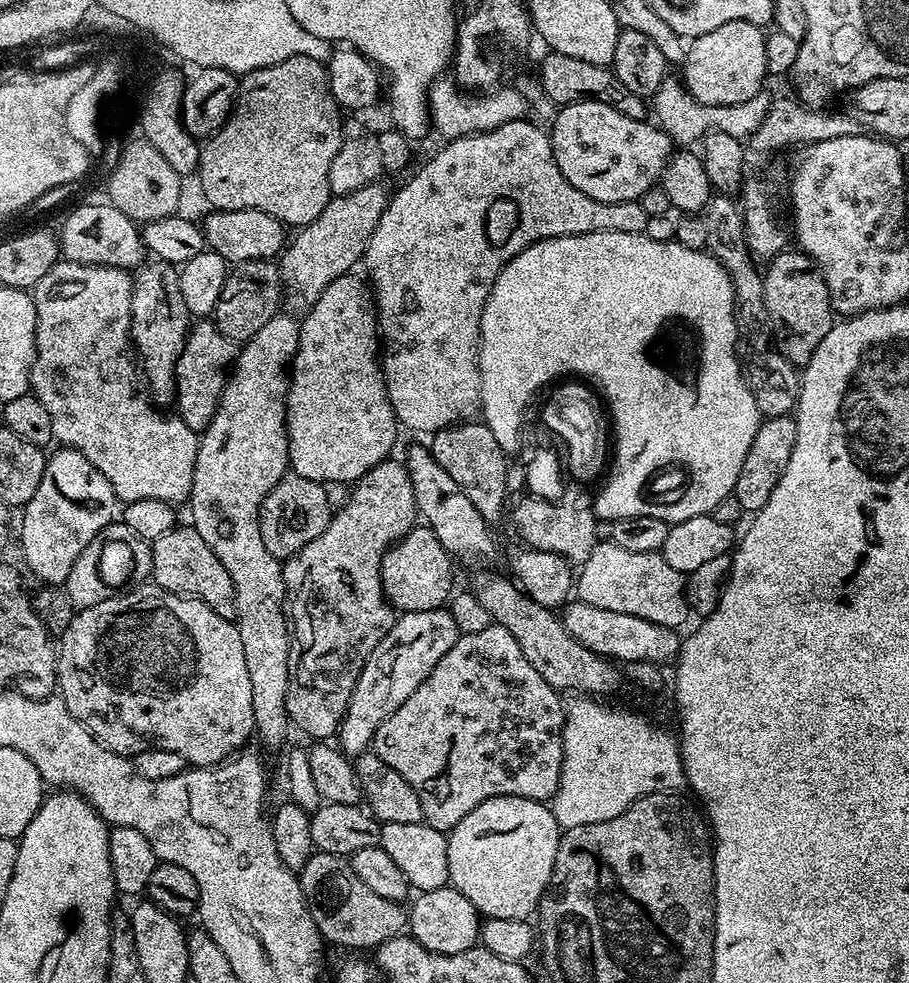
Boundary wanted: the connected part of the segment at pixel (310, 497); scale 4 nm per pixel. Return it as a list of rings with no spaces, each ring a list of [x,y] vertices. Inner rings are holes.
[[[288,472],[263,499],[259,512],[260,533],[266,550],[274,554],[276,560],[288,560],[298,550],[302,550],[302,546],[314,542],[314,538],[326,530],[334,515],[328,492],[329,489],[320,481]]]

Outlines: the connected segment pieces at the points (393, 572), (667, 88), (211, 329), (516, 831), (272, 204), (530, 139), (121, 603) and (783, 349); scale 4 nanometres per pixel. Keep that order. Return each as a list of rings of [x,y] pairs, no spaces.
[[[427,526],[411,528],[404,537],[395,541],[384,553],[380,577],[384,587],[384,597],[393,609],[405,612],[421,612],[443,608],[453,595],[452,588],[453,557],[438,542],[438,538]]]
[[[666,76],[659,84],[658,90],[650,98],[650,108],[654,110],[655,123],[663,129],[673,143],[678,146],[690,146],[692,142],[701,141],[704,136],[712,130],[724,132],[736,140],[749,139],[751,135],[762,124],[772,101],[767,91],[761,90],[754,98],[744,103],[736,103],[734,106],[710,106],[709,104],[698,103],[683,83],[676,77]]]
[[[197,319],[189,327],[188,341],[184,343],[184,349],[176,367],[174,408],[180,420],[186,422],[186,426],[190,426],[190,430],[202,434],[210,426],[237,355],[237,345],[228,340],[211,319]]]
[[[495,796],[474,806],[447,833],[451,887],[466,894],[481,917],[528,920],[548,889],[561,831],[551,807],[538,800]]]
[[[286,58],[286,62],[278,62],[274,66],[266,66],[253,72],[243,73],[238,84],[236,103],[232,105],[232,113],[228,115],[228,121],[216,131],[216,135],[207,137],[206,143],[200,150],[198,177],[200,176],[200,188],[204,191],[205,198],[212,203],[213,209],[221,212],[233,212],[234,210],[249,208],[250,210],[262,210],[266,214],[278,218],[286,226],[292,226],[292,224],[303,226],[314,222],[314,218],[318,218],[318,214],[322,214],[322,210],[333,197],[330,190],[330,162],[334,162],[334,154],[338,154],[344,141],[344,124],[342,119],[340,120],[340,115],[342,115],[342,109],[333,98],[328,85],[328,69],[314,58]]]
[[[525,118],[516,121],[508,121],[496,129],[490,129],[489,132],[474,133],[471,136],[458,137],[457,140],[449,140],[401,186],[397,192],[389,199],[388,209],[382,214],[382,218],[378,222],[378,226],[374,230],[374,234],[368,243],[368,249],[364,251],[362,261],[363,267],[368,267],[367,279],[370,281],[372,295],[376,302],[376,323],[378,325],[378,340],[382,345],[382,371],[384,373],[384,385],[388,391],[388,397],[392,403],[392,409],[396,415],[397,421],[401,425],[404,424],[412,432],[428,432],[427,434],[435,434],[443,428],[450,428],[453,424],[468,422],[473,419],[472,415],[480,412],[480,395],[482,394],[482,386],[480,385],[480,371],[478,370],[478,350],[480,349],[480,319],[482,318],[482,310],[486,298],[490,294],[490,290],[494,286],[494,282],[498,278],[498,274],[502,270],[502,266],[510,258],[517,256],[522,250],[526,250],[534,242],[539,240],[549,240],[550,238],[558,238],[559,236],[577,236],[578,234],[590,234],[591,232],[621,232],[622,234],[643,234],[646,230],[646,222],[648,215],[646,210],[642,210],[639,200],[631,200],[630,202],[598,202],[594,198],[590,198],[586,194],[582,194],[582,190],[574,190],[574,186],[570,186],[570,182],[566,182],[566,178],[562,178],[562,170],[558,170],[558,166],[554,162],[554,154],[552,153],[552,137],[547,131],[544,132],[536,124],[531,124],[531,119]]]
[[[137,586],[117,595],[106,598],[106,602],[98,602],[89,608],[81,608],[76,617],[68,624],[64,637],[58,640],[58,659],[56,662],[56,683],[59,699],[63,700],[70,714],[77,722],[91,732],[93,738],[104,744],[111,752],[129,758],[147,748],[161,748],[178,754],[189,765],[197,768],[211,768],[214,764],[222,764],[245,747],[248,739],[253,739],[256,731],[254,722],[254,698],[250,694],[250,674],[246,670],[246,654],[242,654],[242,638],[235,623],[222,614],[214,614],[210,606],[191,596],[175,596],[155,586]]]
[[[780,252],[762,272],[764,282],[764,301],[768,323],[772,326],[772,339],[777,350],[792,364],[803,366],[810,362],[818,342],[834,323],[832,305],[828,303],[828,287],[820,269],[813,265],[804,252]]]

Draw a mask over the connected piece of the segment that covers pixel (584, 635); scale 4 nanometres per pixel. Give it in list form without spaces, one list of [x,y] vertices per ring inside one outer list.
[[[568,602],[562,608],[562,619],[566,630],[598,655],[618,662],[643,662],[645,664],[663,665],[663,660],[675,661],[682,643],[682,636],[675,628],[658,626],[646,622],[646,618],[634,618],[634,614],[607,612],[598,606]]]

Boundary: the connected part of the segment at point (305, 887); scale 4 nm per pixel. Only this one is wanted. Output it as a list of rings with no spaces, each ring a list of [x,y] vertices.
[[[313,851],[304,867],[299,869],[298,879],[310,918],[314,918],[314,926],[329,945],[375,950],[382,942],[401,935],[408,928],[405,905],[374,894],[374,890],[369,890],[362,883],[362,878],[354,874],[351,863],[345,857]]]

